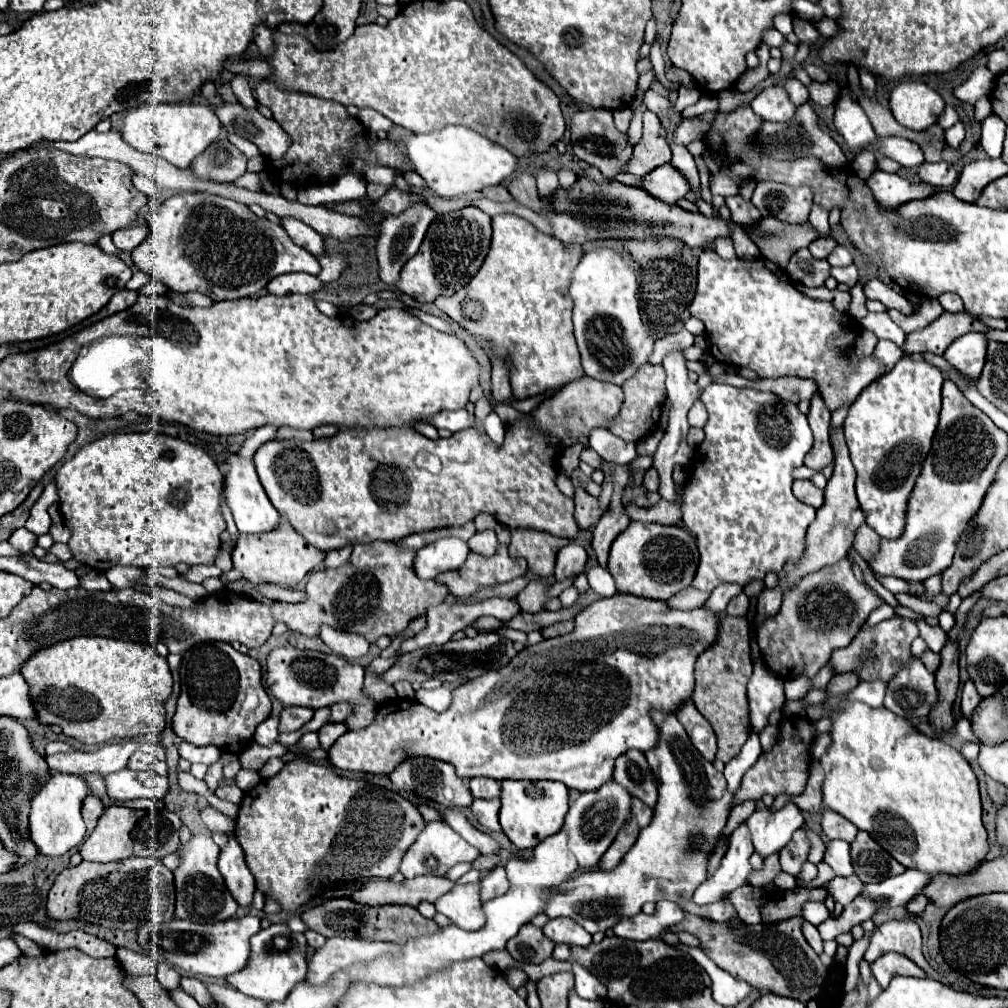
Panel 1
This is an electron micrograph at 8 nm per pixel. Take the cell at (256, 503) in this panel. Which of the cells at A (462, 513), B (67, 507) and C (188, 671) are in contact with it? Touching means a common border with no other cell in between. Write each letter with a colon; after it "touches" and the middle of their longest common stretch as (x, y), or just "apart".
A: touches (264, 488)
B: touches (223, 481)
C: apart

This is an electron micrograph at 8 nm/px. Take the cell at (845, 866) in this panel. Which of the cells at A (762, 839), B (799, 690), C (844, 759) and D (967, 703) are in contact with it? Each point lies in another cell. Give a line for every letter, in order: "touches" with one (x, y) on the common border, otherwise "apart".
A: apart
B: apart
C: apart
D: apart

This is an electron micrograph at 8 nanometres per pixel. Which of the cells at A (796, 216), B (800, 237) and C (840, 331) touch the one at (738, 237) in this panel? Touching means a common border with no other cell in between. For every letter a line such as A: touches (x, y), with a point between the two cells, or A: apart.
A: apart
B: touches (753, 241)
C: touches (748, 259)

